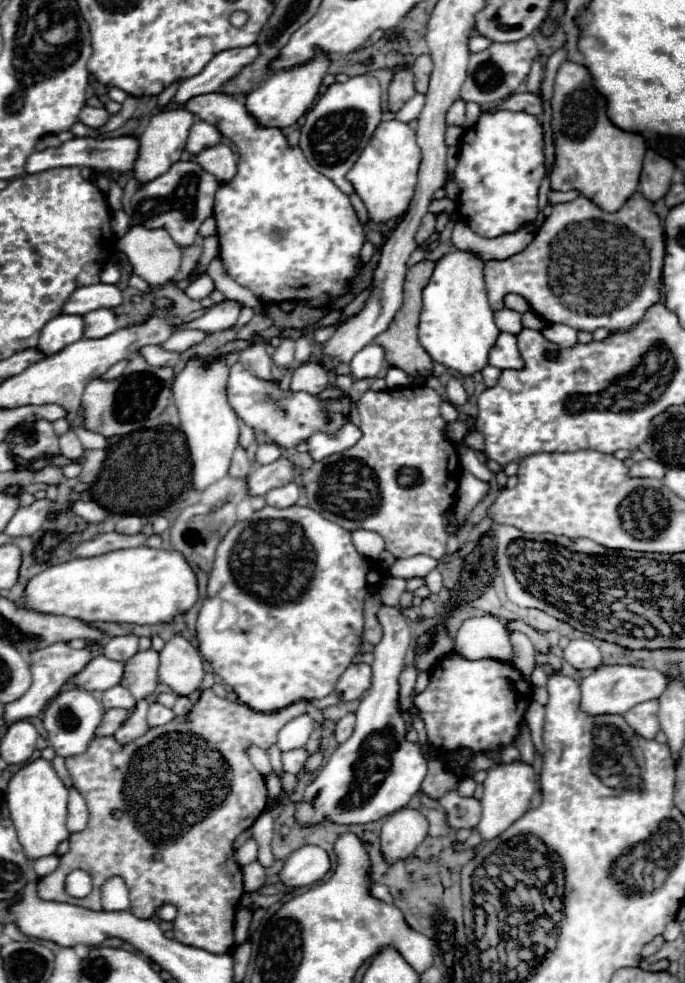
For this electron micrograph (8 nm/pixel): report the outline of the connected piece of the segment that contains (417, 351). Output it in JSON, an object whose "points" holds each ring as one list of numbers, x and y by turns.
{"points":[[421,261,407,271,403,309,399,309,399,313,395,315,389,329,383,331,381,335,377,335,377,339,375,339,375,343,385,349,385,359,389,361,389,365,403,369,409,375,411,383,415,383,415,377,427,377,427,379,433,377,433,359,417,341,417,325,419,325,419,313,421,313,421,291,433,273,433,267,435,267,433,261]]}

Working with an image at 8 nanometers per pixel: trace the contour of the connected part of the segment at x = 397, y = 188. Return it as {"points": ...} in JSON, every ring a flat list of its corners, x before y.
{"points":[[397,119,379,123,369,145,363,149,361,157,347,173,347,179,353,183,355,193,361,197,361,201,365,199,367,203,363,189,369,191,367,211,371,221,385,223,393,217,401,217,406,212,407,203,414,195,421,158,422,153,417,147,416,133,407,123,401,123]]}

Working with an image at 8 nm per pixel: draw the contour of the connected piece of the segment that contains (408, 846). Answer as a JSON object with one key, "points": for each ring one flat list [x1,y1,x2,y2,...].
{"points":[[401,809,389,815,381,829,381,855,389,863,407,859,427,835,427,819,417,809]]}

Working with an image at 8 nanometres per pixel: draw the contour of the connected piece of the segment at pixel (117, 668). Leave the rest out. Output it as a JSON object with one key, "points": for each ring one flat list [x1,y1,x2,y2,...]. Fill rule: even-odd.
{"points":[[97,655,67,683,85,691,105,691,109,687,115,687,121,681,121,677,123,677,123,663]]}

